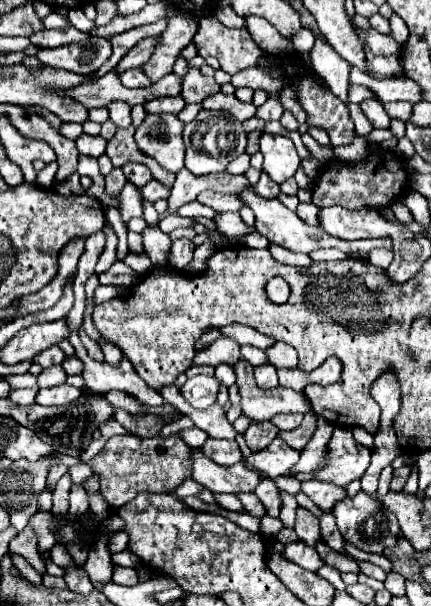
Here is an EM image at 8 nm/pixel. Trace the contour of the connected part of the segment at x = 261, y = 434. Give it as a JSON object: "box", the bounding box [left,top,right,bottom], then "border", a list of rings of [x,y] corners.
{"box":[244,422,278,452],"border":[[[252,422],[248,430],[244,432],[244,438],[252,452],[262,450],[266,444],[270,444],[278,436],[278,428],[272,422]]]}

